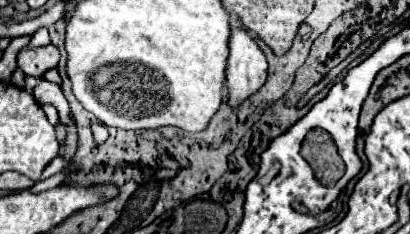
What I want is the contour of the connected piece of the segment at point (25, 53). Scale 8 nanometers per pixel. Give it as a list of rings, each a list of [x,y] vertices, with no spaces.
[[[54,45],[40,49],[22,49],[18,53],[18,67],[30,77],[44,77],[48,69],[56,69],[60,63],[60,53]]]

